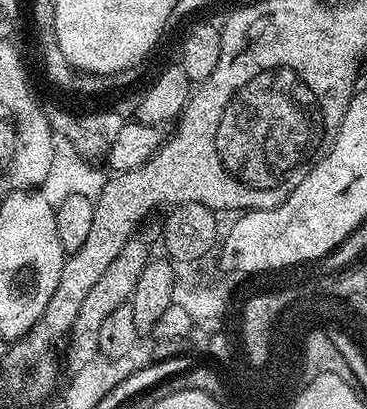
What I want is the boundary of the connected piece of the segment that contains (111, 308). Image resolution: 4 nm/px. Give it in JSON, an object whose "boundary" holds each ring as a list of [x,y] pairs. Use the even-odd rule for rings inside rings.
{"boundary":[[[140,236],[131,238],[124,245],[122,252],[118,252],[118,256],[114,256],[110,268],[106,268],[106,273],[100,277],[98,284],[94,284],[94,288],[90,288],[90,293],[87,294],[86,300],[82,300],[82,308],[78,311],[78,320],[73,324],[72,333],[67,339],[67,342],[69,341],[69,371],[73,372],[84,367],[85,363],[89,363],[90,360],[93,360],[95,356],[100,354],[98,331],[102,329],[103,322],[110,317],[110,312],[114,312],[116,309],[131,303],[134,284],[138,284],[138,276],[142,276],[142,272],[147,268],[150,261],[148,246],[143,242],[142,238]],[[131,254],[137,254],[136,262],[128,263],[127,258]]]}

